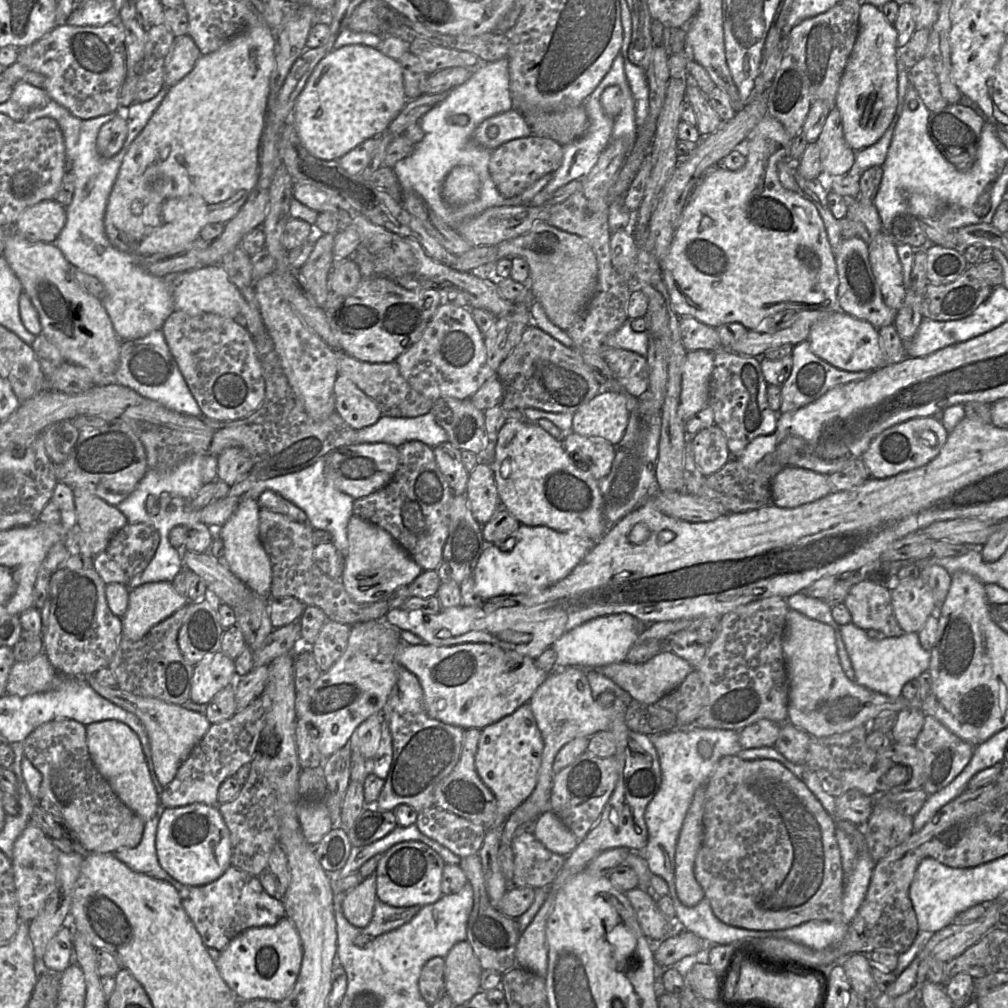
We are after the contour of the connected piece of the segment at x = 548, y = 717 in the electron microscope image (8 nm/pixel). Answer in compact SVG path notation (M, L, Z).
M580 667L560 668L550 672L533 693L529 704L544 742L537 785L527 798L539 810L539 816L550 809L553 762L558 751L575 738L589 738L599 731L608 730L615 708L612 705L604 707L593 698L586 670Z

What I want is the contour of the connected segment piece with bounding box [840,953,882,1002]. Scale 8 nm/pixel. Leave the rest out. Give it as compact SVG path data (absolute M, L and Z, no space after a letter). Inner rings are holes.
M854 953L844 958L842 964L852 992L867 1001L874 1002L882 993L879 992L872 977L872 962L869 954Z

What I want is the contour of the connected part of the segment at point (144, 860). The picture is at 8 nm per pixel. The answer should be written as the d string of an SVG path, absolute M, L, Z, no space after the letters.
M163 808L156 816L145 823L141 842L135 848L121 848L112 854L131 870L163 880L179 891L183 884L173 879L159 864L156 853L156 833Z

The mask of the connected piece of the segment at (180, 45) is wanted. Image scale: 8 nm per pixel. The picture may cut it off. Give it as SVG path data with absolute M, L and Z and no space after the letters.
M188 34L175 36L164 66L164 84L171 87L195 66L202 53Z

